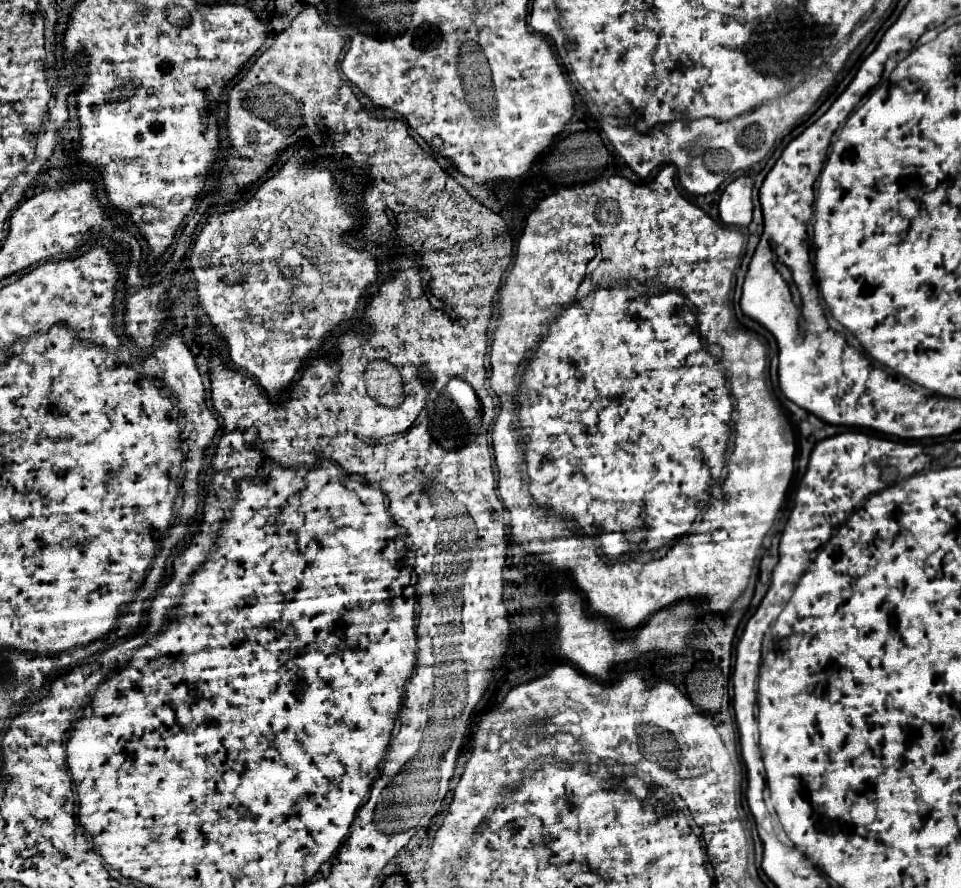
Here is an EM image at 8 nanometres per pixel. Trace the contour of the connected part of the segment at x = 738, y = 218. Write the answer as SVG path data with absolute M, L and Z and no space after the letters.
M742 176L730 182L720 196L720 220L726 226L746 228L752 220L752 178Z

